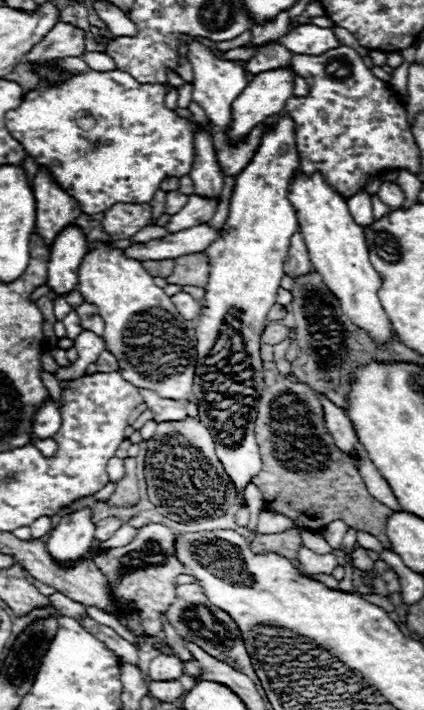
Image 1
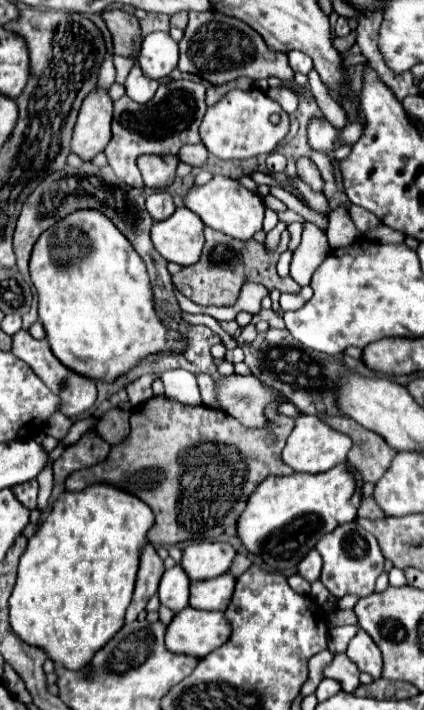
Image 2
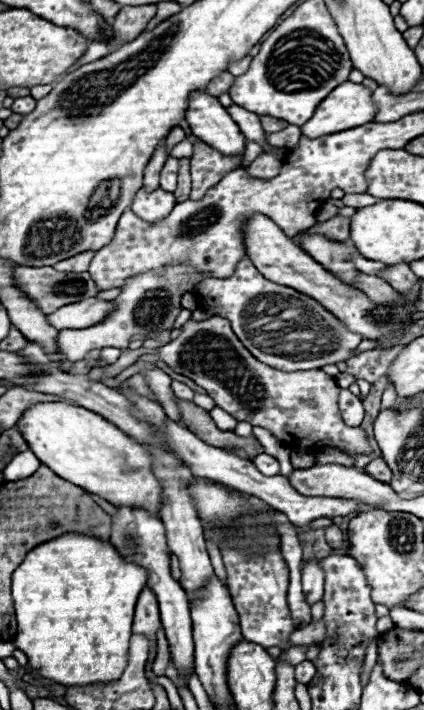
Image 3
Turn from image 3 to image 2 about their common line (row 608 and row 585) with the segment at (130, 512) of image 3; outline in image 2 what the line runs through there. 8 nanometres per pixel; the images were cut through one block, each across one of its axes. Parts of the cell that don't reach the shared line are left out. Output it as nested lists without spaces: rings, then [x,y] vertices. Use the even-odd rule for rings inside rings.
[[[176,564],[174,568],[166,570],[162,576],[162,582],[158,588],[160,602],[170,610],[180,612],[182,608],[188,606],[188,588],[190,588],[188,574],[180,564]]]

